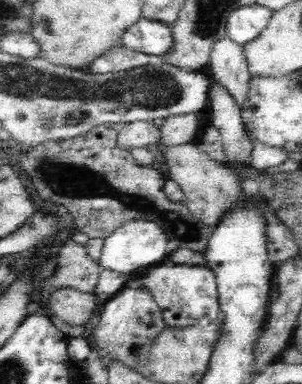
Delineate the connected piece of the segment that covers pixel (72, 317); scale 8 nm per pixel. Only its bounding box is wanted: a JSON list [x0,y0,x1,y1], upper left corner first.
[48,286,99,326]

